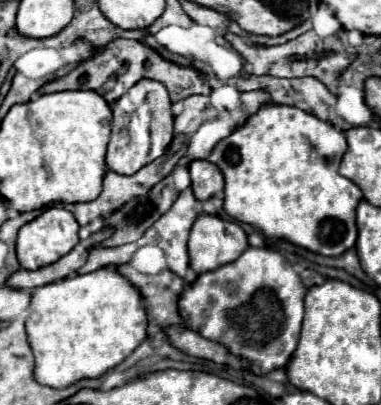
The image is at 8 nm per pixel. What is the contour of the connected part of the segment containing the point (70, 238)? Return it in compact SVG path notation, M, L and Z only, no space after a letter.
M48 207L40 217L26 223L18 231L16 257L18 257L20 267L22 269L40 269L40 267L46 267L46 265L58 261L60 257L64 257L78 245L78 241L80 241L78 229L80 229L80 225L76 223L76 219L70 211L58 209L58 207Z

